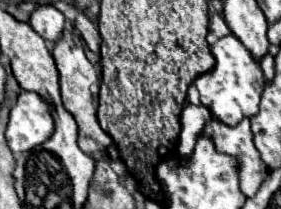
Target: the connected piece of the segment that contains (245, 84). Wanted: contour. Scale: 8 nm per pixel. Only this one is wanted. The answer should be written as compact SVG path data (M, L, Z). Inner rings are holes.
M224 36L216 40L210 46L210 52L214 56L214 68L200 74L194 84L191 84L187 92L187 102L190 104L204 104L216 118L220 118L228 126L236 126L242 118L250 118L258 114L258 104L260 104L260 94L264 90L264 74L250 58L250 52L246 46L236 36ZM198 88L198 90L196 89ZM200 92L200 99L199 93Z

